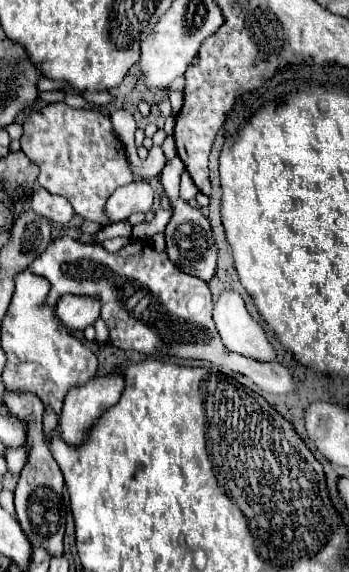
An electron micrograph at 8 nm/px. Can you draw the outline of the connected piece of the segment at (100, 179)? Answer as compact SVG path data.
M51 103L43 109L31 111L23 129L21 151L39 165L39 185L49 193L71 201L75 213L85 221L103 227L109 225L111 221L105 217L105 201L117 187L135 179L125 157L125 147L113 133L111 119L95 109L71 109L65 103Z

